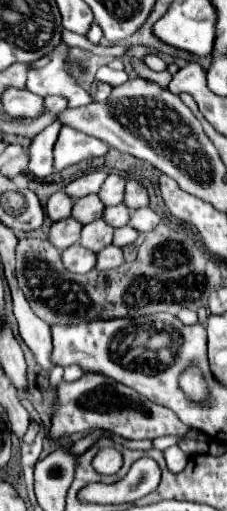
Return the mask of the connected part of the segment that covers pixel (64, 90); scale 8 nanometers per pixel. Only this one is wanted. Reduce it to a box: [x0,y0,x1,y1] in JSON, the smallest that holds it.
[26,45,112,107]

